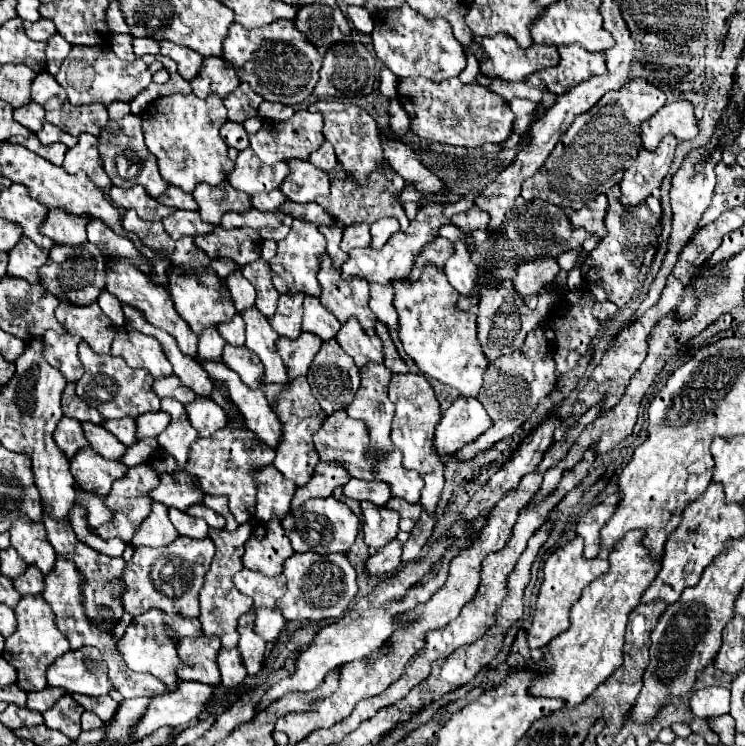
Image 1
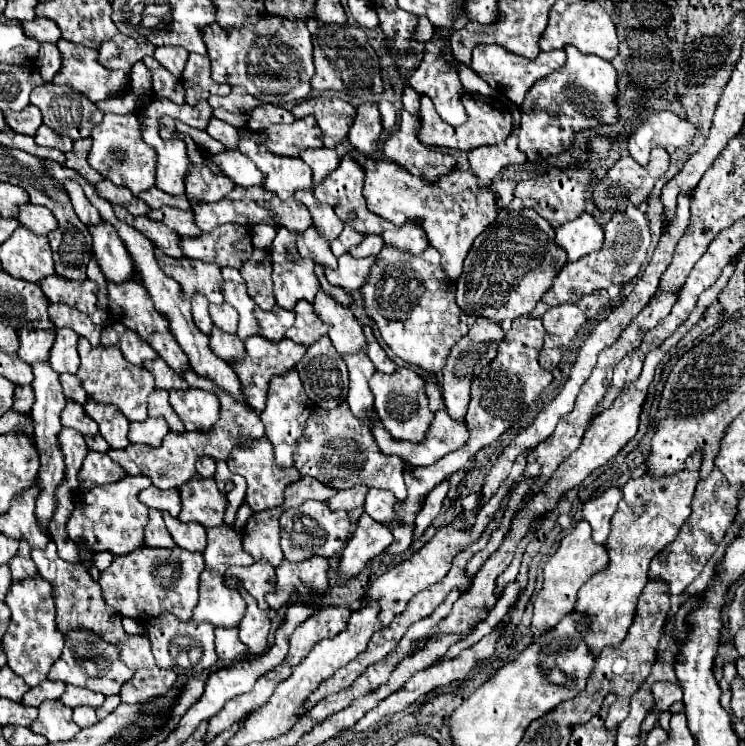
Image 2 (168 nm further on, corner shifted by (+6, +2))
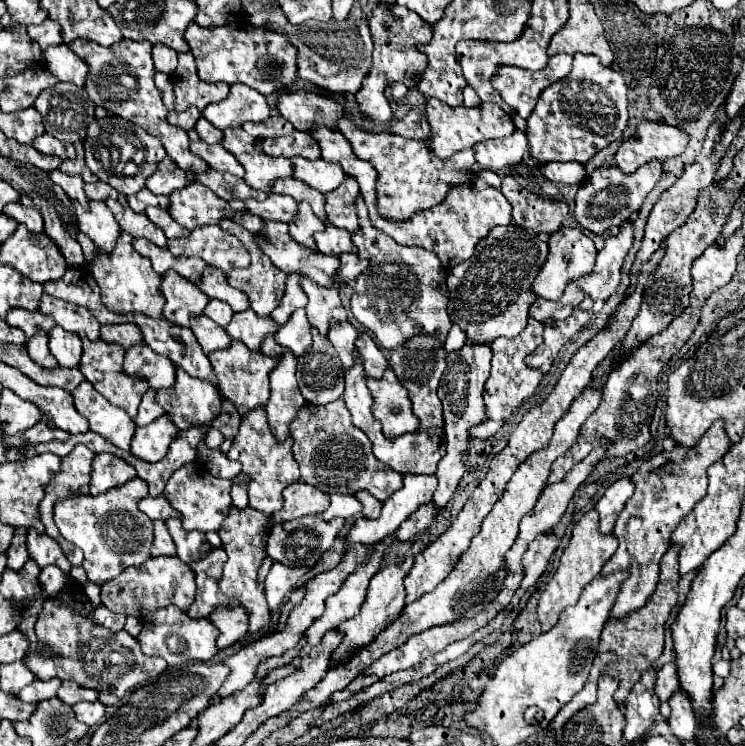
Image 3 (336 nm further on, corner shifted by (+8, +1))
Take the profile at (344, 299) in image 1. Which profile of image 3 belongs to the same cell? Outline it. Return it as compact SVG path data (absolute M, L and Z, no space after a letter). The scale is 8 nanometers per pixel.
M300 202L298 204L298 216L288 226L290 226L292 240L302 244L304 248L318 252L314 248L314 232L320 232L322 228L326 228L326 224L322 220L318 220L318 216L314 216L314 212L310 210L310 204Z

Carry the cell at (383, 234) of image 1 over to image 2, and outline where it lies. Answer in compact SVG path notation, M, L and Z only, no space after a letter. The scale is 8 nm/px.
M368 235L368 237L364 237L364 241L360 245L352 247L352 251L348 251L348 253L352 257L376 257L382 247L384 247L384 241L378 239L378 235Z

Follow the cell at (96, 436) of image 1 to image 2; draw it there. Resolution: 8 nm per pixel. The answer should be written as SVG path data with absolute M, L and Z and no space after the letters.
M66 399L66 407L64 407L60 419L62 419L64 427L72 427L72 429L80 431L82 435L96 435L98 433L96 421L88 419L88 415L82 409L82 405L72 401L72 399Z

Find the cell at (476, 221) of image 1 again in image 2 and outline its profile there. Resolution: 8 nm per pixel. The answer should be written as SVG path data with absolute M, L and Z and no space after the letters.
M350 151L352 159L356 159L364 169L364 197L368 209L382 219L404 225L408 221L420 221L420 227L426 231L428 243L440 251L442 267L450 279L458 279L462 273L464 257L468 255L474 239L496 221L502 211L498 205L498 197L490 187L482 187L474 173L452 171L436 183L436 187L424 187L420 179L408 175L408 171L396 167L396 163L388 163L380 155L360 155Z

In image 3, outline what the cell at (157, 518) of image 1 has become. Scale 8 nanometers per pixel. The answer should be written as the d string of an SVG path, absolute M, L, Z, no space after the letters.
M154 520L154 540L152 540L152 548L150 548L150 554L152 556L162 556L162 554L168 554L168 556L174 556L176 554L176 548L174 548L174 542L164 526L162 520Z

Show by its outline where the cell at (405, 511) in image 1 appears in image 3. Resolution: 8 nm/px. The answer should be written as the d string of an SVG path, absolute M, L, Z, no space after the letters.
M356 492L356 498L362 502L362 506L364 506L362 514L364 514L366 518L378 518L378 516L380 516L380 512L382 512L382 502L380 502L378 498L370 496L368 492Z

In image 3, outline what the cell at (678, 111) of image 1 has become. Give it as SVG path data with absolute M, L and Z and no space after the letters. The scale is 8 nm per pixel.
M640 122L636 134L624 140L616 152L616 164L624 172L634 172L648 160L666 160L686 150L684 130L664 122Z

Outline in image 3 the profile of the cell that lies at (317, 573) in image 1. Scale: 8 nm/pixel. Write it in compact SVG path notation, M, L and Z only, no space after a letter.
M276 562L270 574L266 576L264 590L266 590L266 600L268 600L270 610L276 612L288 594L288 568Z

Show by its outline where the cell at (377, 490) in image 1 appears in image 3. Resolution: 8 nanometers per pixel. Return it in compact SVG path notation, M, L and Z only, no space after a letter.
M332 494L330 496L330 508L322 514L324 520L332 520L332 518L350 518L350 516L356 516L358 512L362 510L362 504L358 502L356 496L342 496L342 494Z

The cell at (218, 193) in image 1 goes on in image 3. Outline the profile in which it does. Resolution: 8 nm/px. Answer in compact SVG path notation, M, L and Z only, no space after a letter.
M74 40L72 44L68 44L88 66L88 80L84 90L88 92L90 100L96 106L106 108L110 114L114 116L122 116L124 120L130 120L136 126L142 126L146 132L150 132L152 136L160 138L160 142L164 144L168 156L184 170L184 172L192 172L192 176L210 170L210 166L200 160L198 156L194 156L190 152L190 140L186 130L172 126L166 122L166 106L162 102L162 94L154 84L154 64L152 64L152 44L150 42L132 42L132 40L120 40L112 46L100 46L88 40Z

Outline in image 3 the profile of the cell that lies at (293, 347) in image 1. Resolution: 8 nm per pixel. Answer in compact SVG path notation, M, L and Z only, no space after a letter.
M232 340L230 348L210 352L212 368L220 382L220 394L224 398L230 398L240 414L246 414L258 406L266 406L268 402L268 374L278 364L278 356L266 356L264 352L254 352L246 348L246 344L238 344L238 340Z

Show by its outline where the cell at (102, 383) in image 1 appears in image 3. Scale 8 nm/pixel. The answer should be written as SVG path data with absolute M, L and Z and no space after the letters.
M86 336L82 338L84 344L84 352L82 352L82 360L80 360L80 370L86 376L86 380L92 382L92 386L106 398L110 400L110 404L122 408L124 412L128 412L130 418L134 418L138 414L138 406L140 400L144 396L144 392L148 390L146 380L136 380L126 376L122 362L124 362L124 348L120 344L108 344L104 340L96 340L90 342Z

